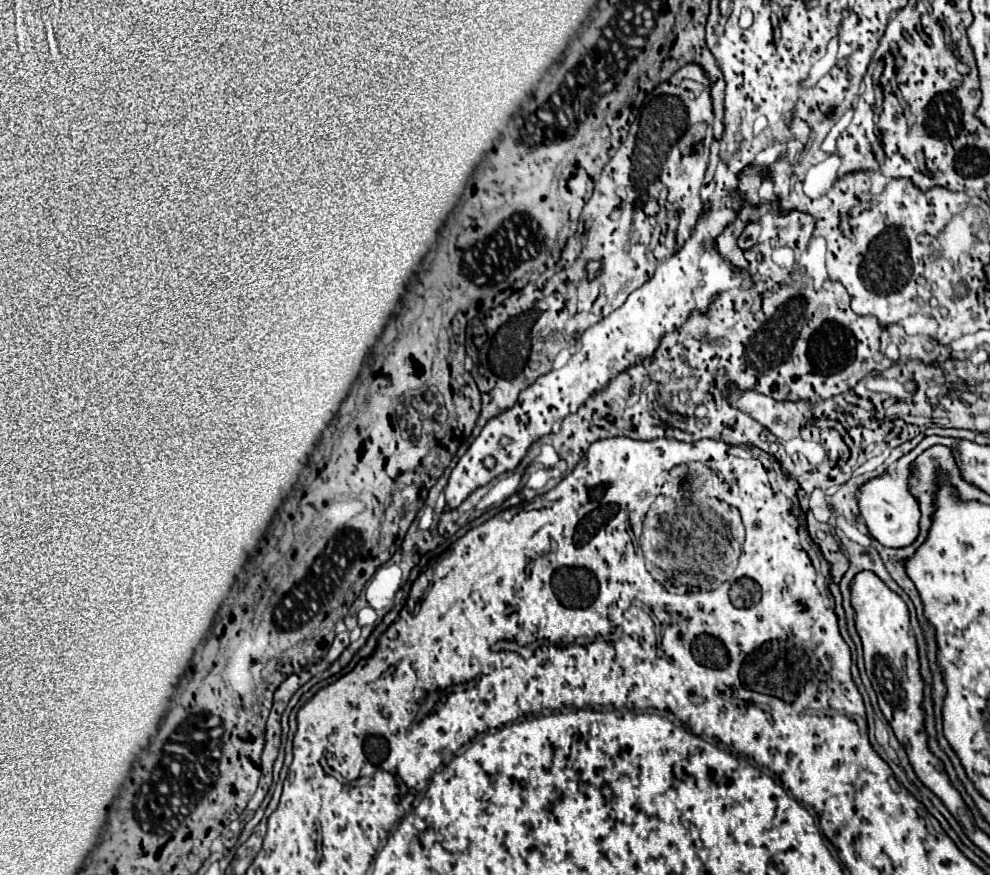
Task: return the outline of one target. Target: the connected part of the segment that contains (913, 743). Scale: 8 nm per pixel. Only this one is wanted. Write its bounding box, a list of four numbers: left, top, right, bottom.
[851,573,965,817]

